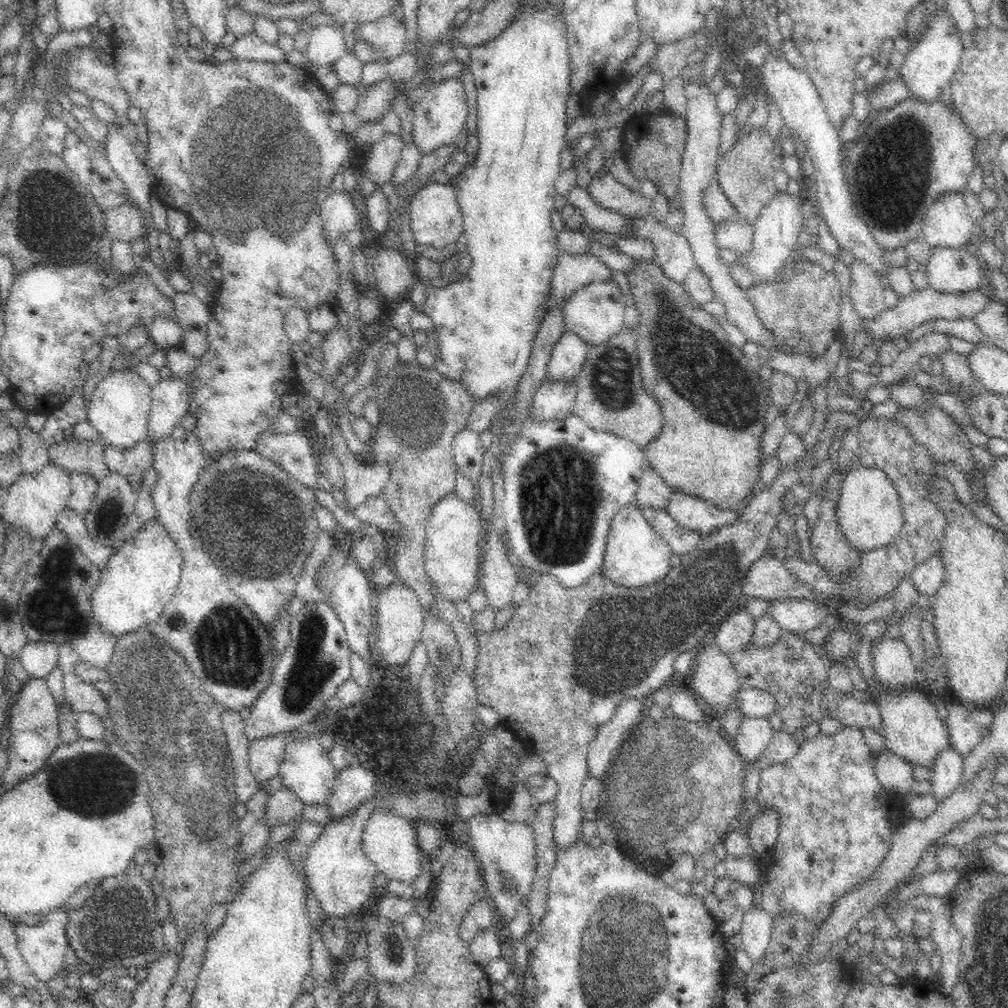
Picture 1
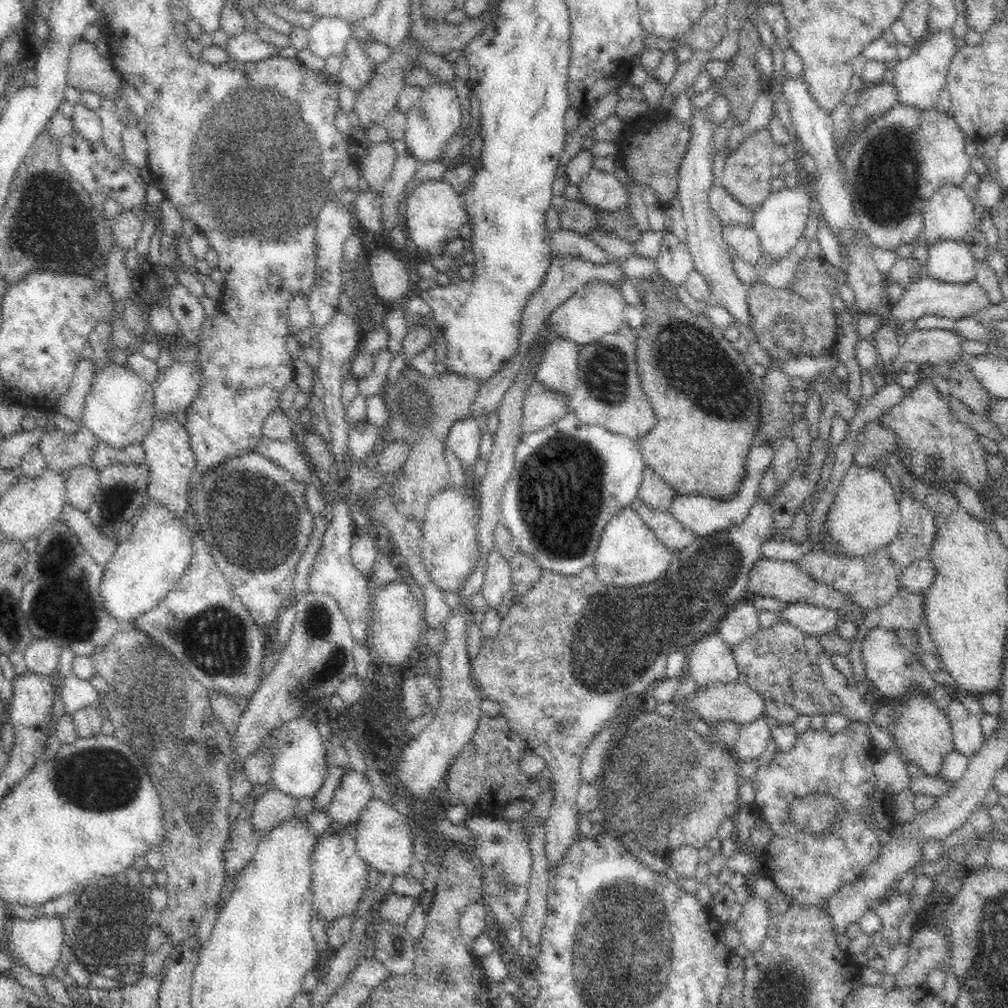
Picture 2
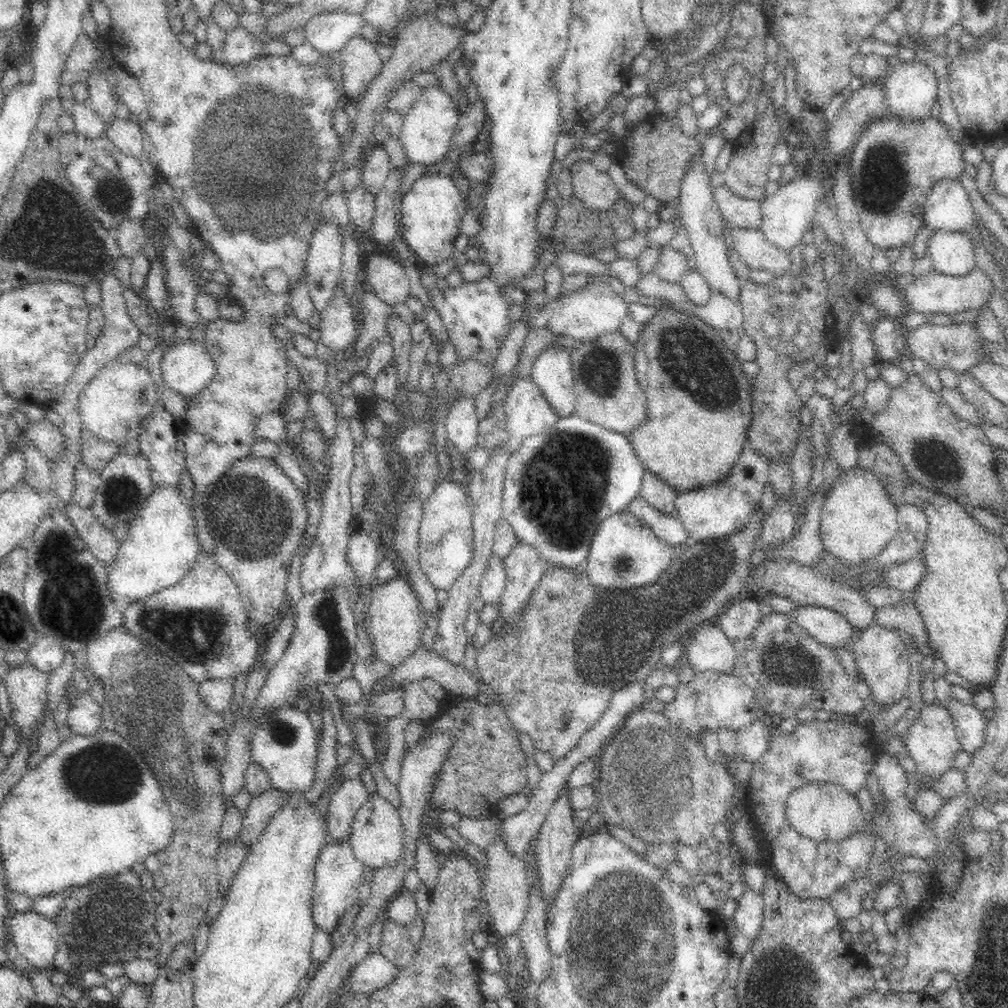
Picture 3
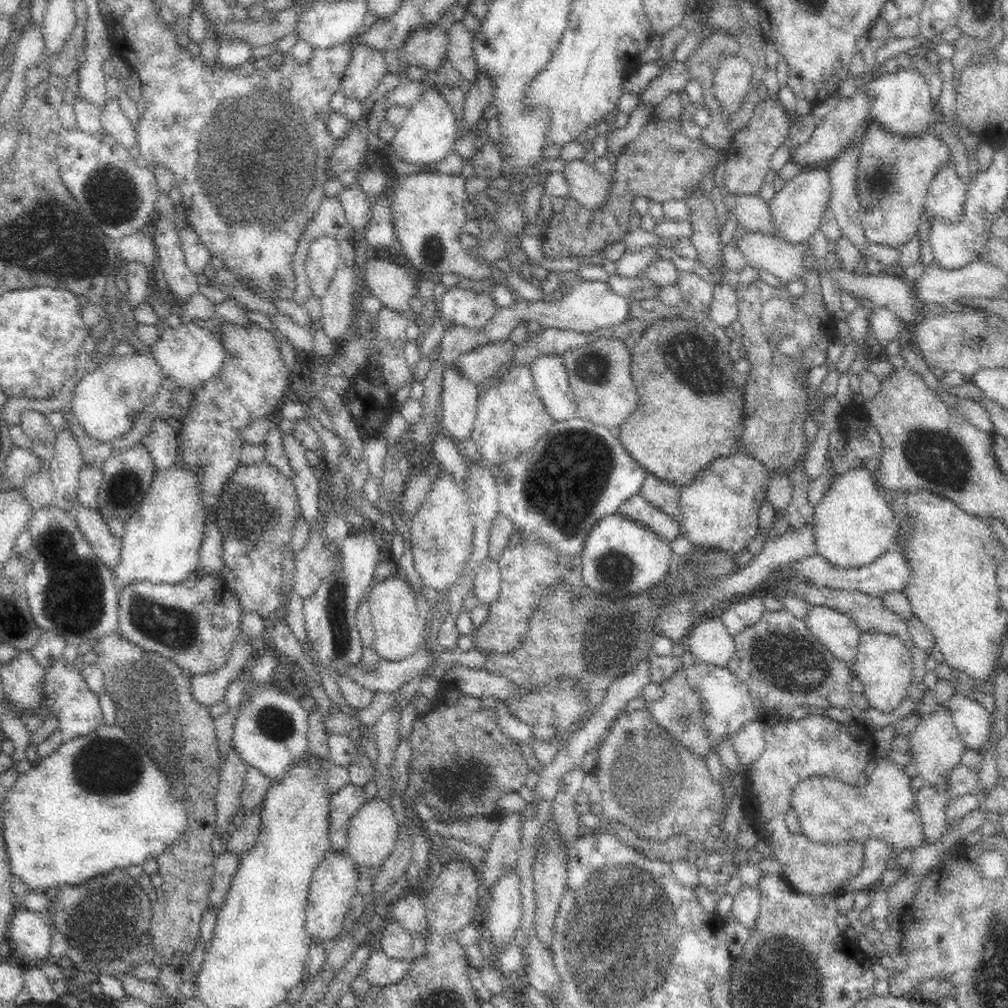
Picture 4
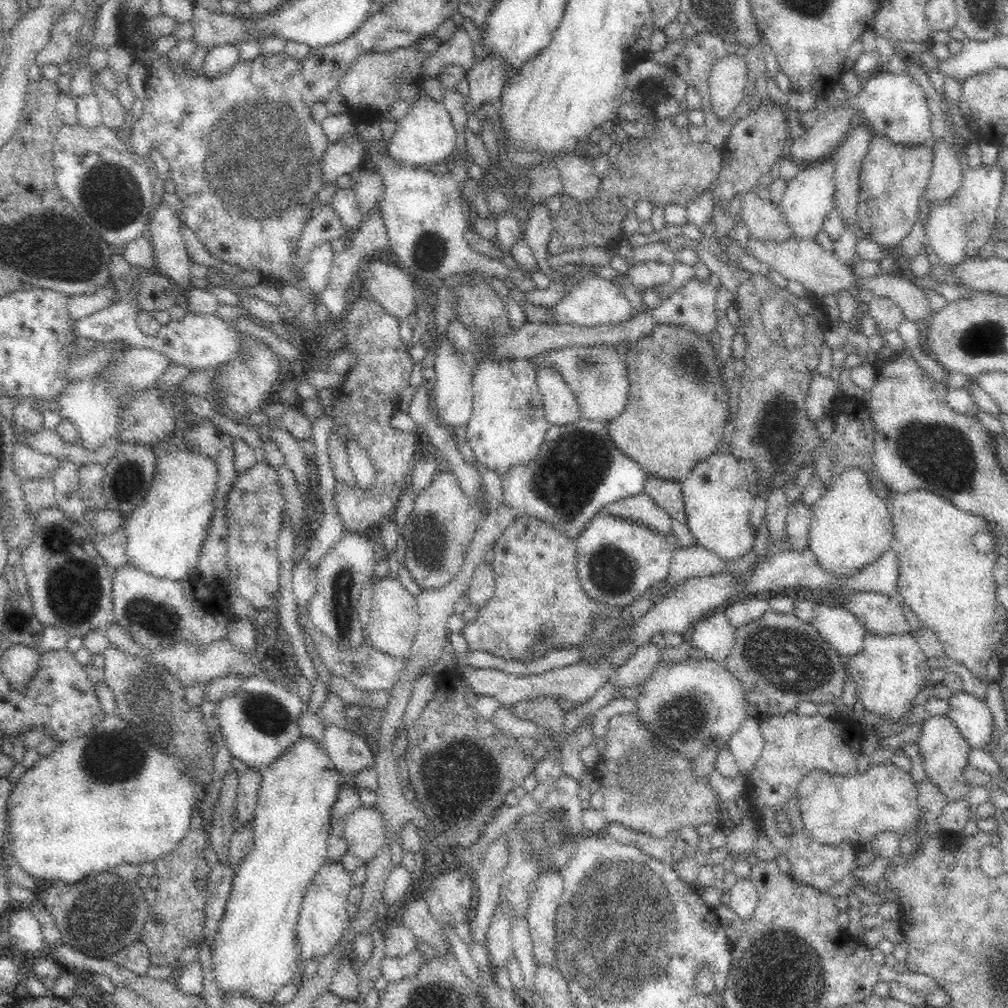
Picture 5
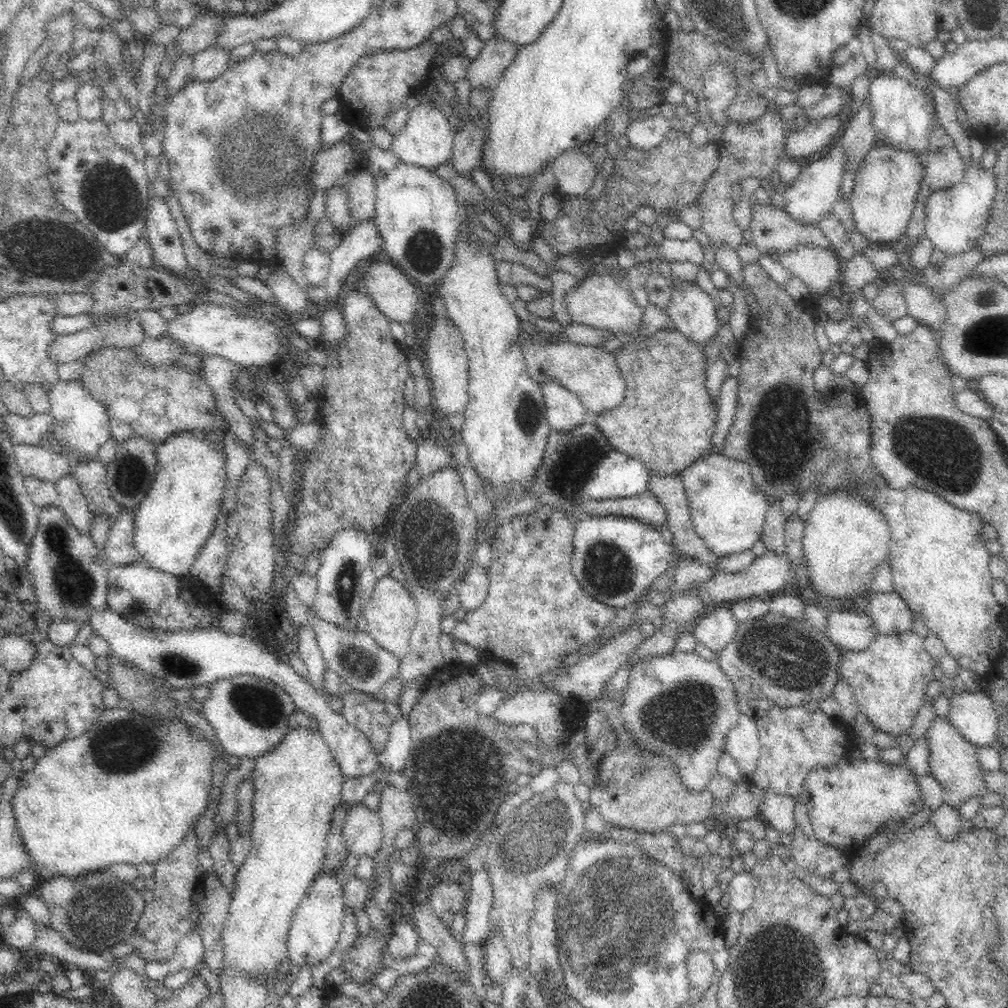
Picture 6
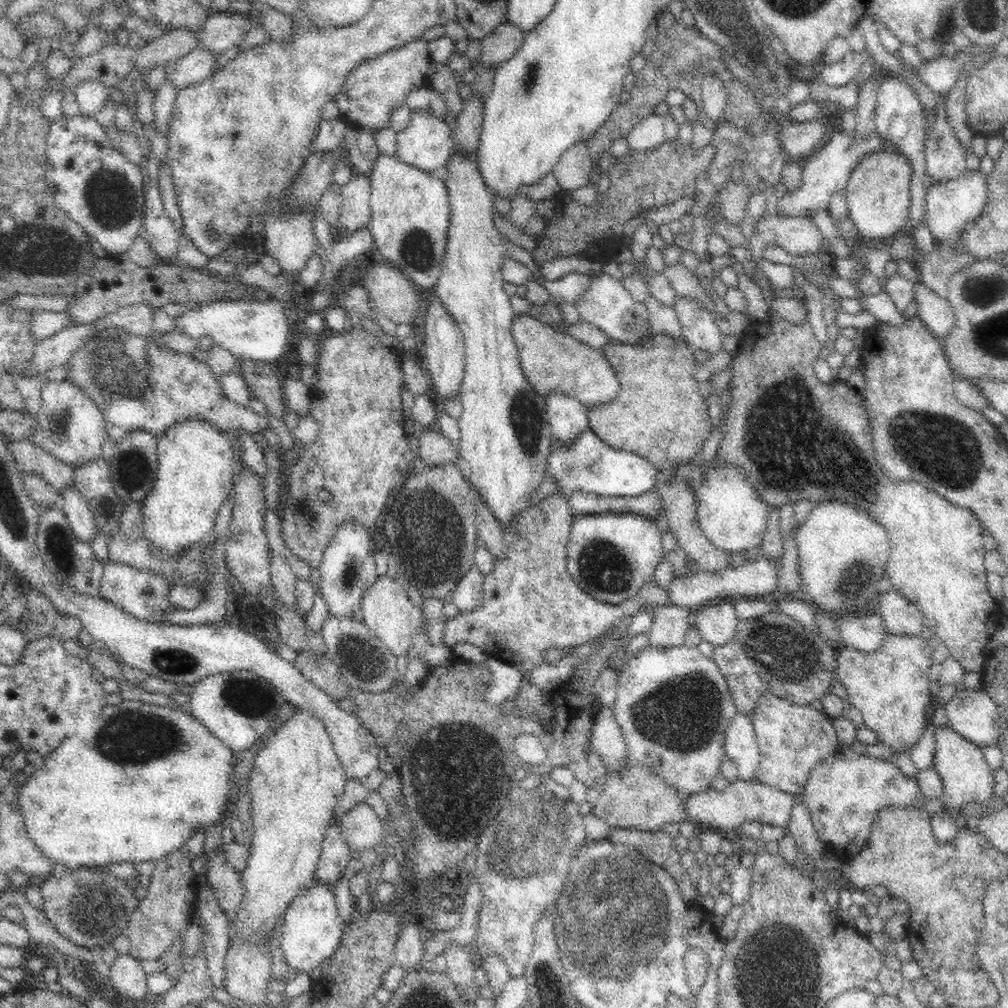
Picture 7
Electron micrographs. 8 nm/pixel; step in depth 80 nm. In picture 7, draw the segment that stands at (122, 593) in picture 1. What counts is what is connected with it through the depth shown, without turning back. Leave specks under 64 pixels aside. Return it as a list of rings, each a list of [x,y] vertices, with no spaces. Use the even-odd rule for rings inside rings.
[[[186,420],[186,421],[178,421],[175,425],[172,425],[170,428],[167,428],[163,435],[160,435],[157,438],[157,474],[154,485],[150,492],[148,492],[148,496],[140,502],[140,506],[142,507],[142,539],[146,539],[146,543],[148,543],[148,547],[152,549],[152,551],[156,551],[156,555],[160,555],[162,559],[166,559],[166,561],[170,561],[173,563],[177,561],[182,555],[185,555],[190,549],[197,547],[198,545],[204,544],[204,542],[210,540],[211,532],[213,531],[214,525],[216,524],[216,517],[218,511],[222,504],[224,504],[224,500],[228,497],[230,490],[233,490],[233,475],[232,471],[234,460],[236,458],[240,458],[240,453],[237,450],[238,442],[237,437],[233,432],[230,433],[222,433],[222,431],[218,431],[214,425],[210,425],[210,423],[206,423],[206,421],[201,420]]]

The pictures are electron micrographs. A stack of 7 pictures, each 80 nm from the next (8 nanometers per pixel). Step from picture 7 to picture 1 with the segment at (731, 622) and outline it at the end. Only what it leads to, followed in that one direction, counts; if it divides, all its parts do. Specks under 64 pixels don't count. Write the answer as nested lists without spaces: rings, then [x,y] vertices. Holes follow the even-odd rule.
[[[702,645],[697,650],[695,665],[689,672],[692,690],[708,704],[709,708],[707,710],[710,714],[713,712],[712,717],[718,718],[730,710],[731,702],[738,689],[739,680],[737,679],[737,672],[734,671],[730,660],[731,657],[726,653],[720,652],[716,645],[706,647]]]

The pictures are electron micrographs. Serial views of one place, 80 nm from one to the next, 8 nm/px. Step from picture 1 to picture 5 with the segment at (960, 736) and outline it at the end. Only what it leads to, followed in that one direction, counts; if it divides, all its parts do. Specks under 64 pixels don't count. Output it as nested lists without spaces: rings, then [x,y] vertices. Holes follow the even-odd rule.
[[[966,693],[955,694],[948,701],[950,710],[946,715],[970,748],[984,749],[994,730],[994,720],[986,701]]]

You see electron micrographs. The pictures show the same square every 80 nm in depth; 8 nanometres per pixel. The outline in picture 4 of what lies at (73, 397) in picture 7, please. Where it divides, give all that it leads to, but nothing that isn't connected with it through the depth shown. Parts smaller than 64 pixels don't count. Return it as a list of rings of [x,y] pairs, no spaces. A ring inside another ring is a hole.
[[[142,356],[110,358],[108,364],[84,377],[74,389],[72,413],[82,428],[94,438],[111,443],[132,430],[133,416],[138,415],[154,403],[164,380],[159,364]]]

